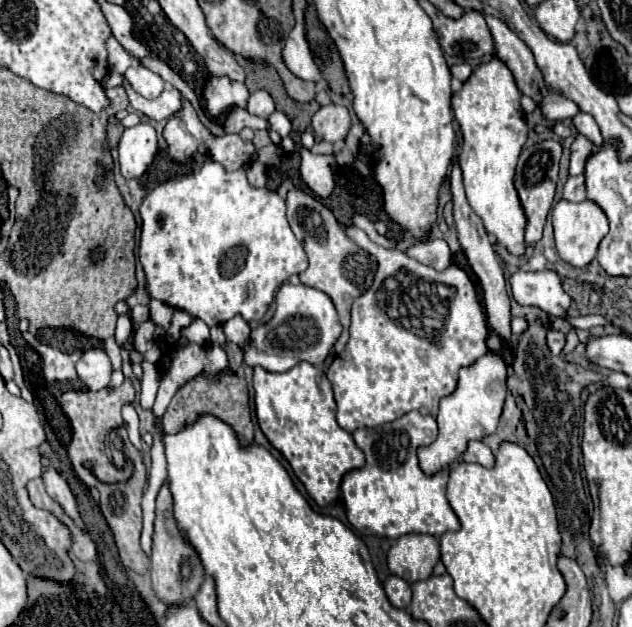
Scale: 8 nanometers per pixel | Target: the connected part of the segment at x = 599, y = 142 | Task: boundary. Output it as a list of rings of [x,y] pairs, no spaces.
[[[575,114],[575,116],[573,116],[573,124],[575,124],[577,130],[579,130],[583,136],[587,136],[595,146],[603,146],[603,136],[601,136],[601,132],[599,132],[597,122],[593,120],[593,116],[589,116],[589,114]]]

